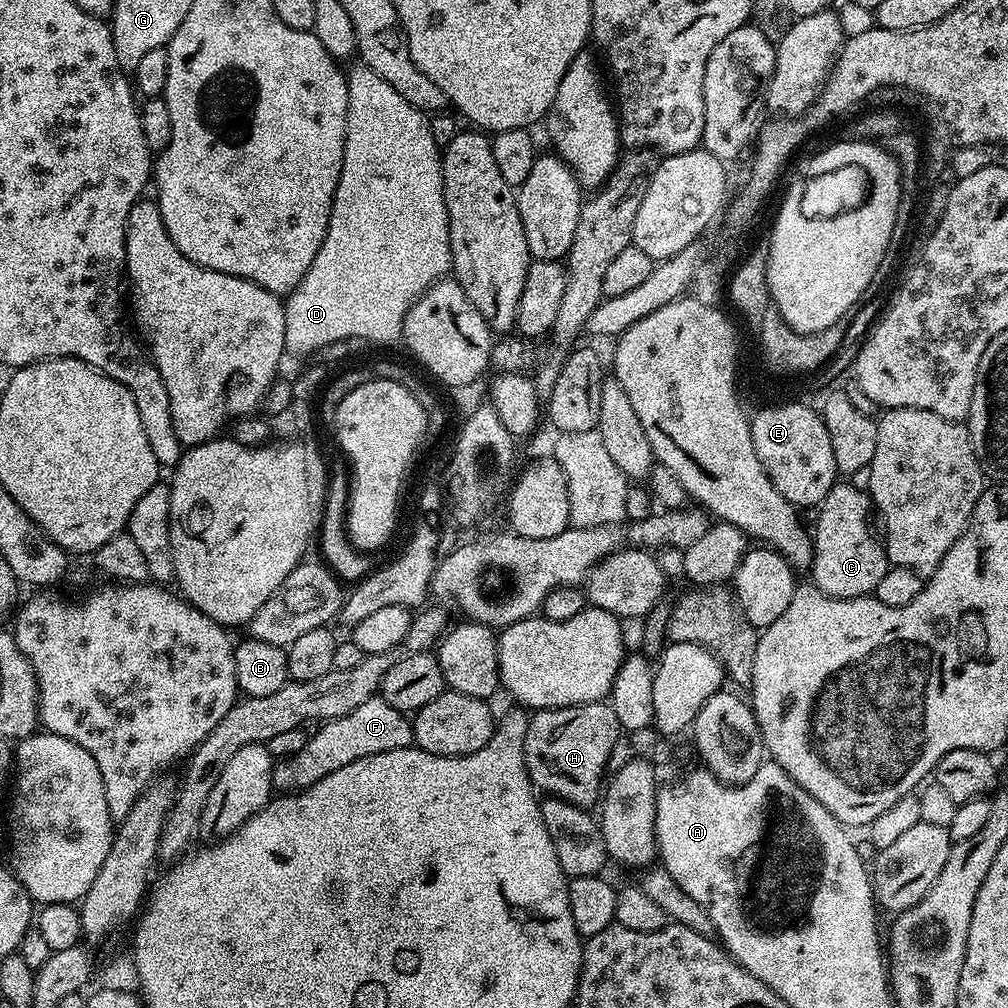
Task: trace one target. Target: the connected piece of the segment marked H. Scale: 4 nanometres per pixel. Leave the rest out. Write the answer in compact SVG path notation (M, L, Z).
M608 702L533 711L526 730L526 770L541 793L556 796L585 810L591 809L591 804L595 805L601 799L602 785L609 771L608 759L620 736L622 729L618 714L614 714Z

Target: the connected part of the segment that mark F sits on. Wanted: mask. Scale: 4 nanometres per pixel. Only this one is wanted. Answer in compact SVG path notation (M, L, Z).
M379 694L371 696L366 702L362 702L362 706L358 706L358 710L350 710L350 714L337 720L321 723L317 728L320 729L293 756L288 756L285 760L277 759L275 761L272 769L273 789L284 794L298 792L314 786L314 782L326 778L326 774L330 774L334 770L342 770L342 766L350 766L350 762L358 762L358 758L366 758L370 754L382 754L390 750L402 750L413 747L414 744L411 719L405 713L394 710L394 706L390 706L390 702L386 702L384 697Z

